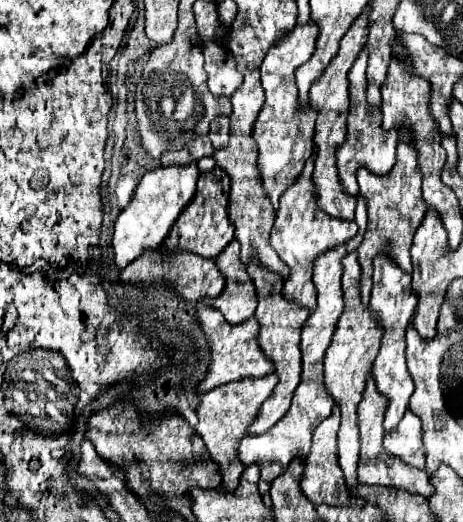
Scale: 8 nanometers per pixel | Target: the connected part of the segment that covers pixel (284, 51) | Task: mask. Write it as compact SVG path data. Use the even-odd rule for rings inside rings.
M308 22L306 26L296 26L294 30L290 30L284 36L284 40L280 44L276 44L268 50L268 54L260 66L266 100L254 122L252 138L258 144L258 172L260 172L262 188L266 192L268 200L272 202L274 210L278 208L280 194L288 188L290 182L296 182L298 174L304 168L306 158L310 158L314 152L312 130L314 130L316 114L310 110L310 106L306 106L302 112L298 110L298 90L294 84L294 70L300 64L310 60L310 56L314 52L316 36L318 36L318 28L314 22Z

